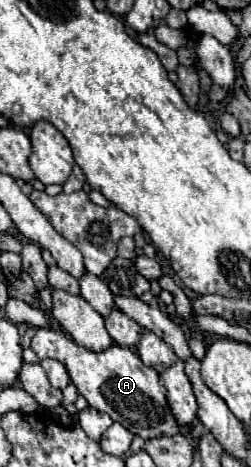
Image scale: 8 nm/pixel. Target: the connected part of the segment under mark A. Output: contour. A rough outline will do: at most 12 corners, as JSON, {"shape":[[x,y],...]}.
{"shape":[[36,329],[32,351],[144,441],[180,433],[158,373],[136,351],[94,353]]}

